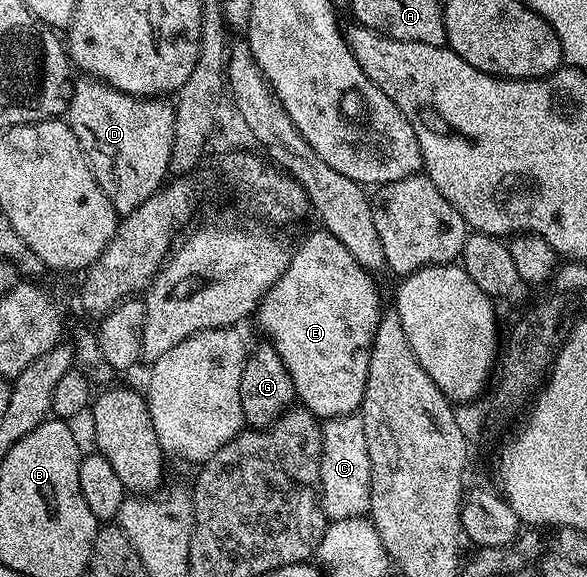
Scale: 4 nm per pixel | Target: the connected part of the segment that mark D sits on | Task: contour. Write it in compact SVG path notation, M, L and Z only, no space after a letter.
M87 76L81 77L73 85L72 99L66 111L66 121L74 132L74 136L78 136L78 144L88 157L88 163L94 172L94 180L98 180L110 204L114 204L117 215L123 216L134 212L134 208L146 204L146 200L150 200L150 196L154 196L157 190L165 185L170 174L168 161L172 155L172 141L176 135L175 119L175 105L163 97L135 98L132 94L115 90L112 86Z

